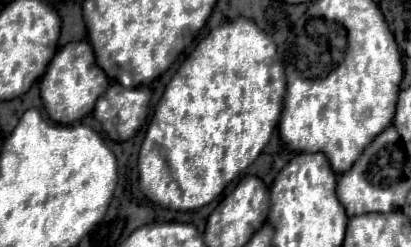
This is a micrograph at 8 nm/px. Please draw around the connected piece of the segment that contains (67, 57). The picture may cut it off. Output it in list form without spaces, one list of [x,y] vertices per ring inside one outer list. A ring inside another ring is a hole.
[[[86,40],[68,42],[64,48],[60,48],[40,80],[40,96],[44,108],[48,116],[58,124],[72,124],[90,114],[94,110],[98,96],[104,94],[106,88],[108,88],[108,76],[96,64],[94,50]]]

